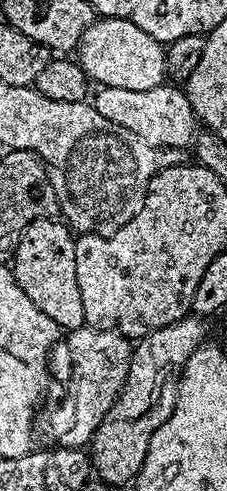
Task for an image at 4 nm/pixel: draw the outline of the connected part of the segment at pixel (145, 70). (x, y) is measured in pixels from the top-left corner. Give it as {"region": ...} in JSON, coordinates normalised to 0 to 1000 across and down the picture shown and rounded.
{"region":[[[454,33],[419,37],[370,61],[335,100],[335,120],[379,153],[419,173],[471,179],[476,175],[529,175],[529,183],[670,183],[670,175],[705,175],[731,161],[731,98],[670,69],[634,69],[617,53],[564,45],[546,37],[507,33]]]}

